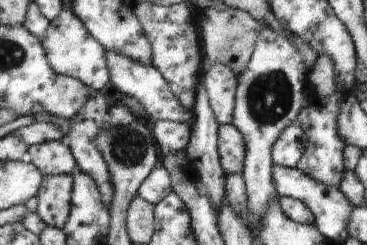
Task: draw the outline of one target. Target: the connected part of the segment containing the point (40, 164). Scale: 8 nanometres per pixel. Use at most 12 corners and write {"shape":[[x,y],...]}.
{"shape":[[65,141],[34,144],[26,160],[45,176],[72,174]]}

